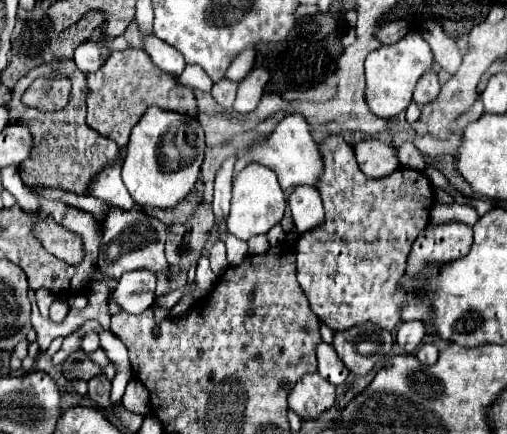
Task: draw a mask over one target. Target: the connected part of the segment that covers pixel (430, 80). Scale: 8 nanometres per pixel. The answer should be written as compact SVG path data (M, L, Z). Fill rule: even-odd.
M429 69L429 71L419 79L419 83L417 83L417 87L415 87L415 93L413 93L413 101L415 101L419 107L423 107L423 105L435 101L435 97L439 95L439 89L441 89L441 83L439 83L439 79L437 79L437 73L435 73L433 69Z

